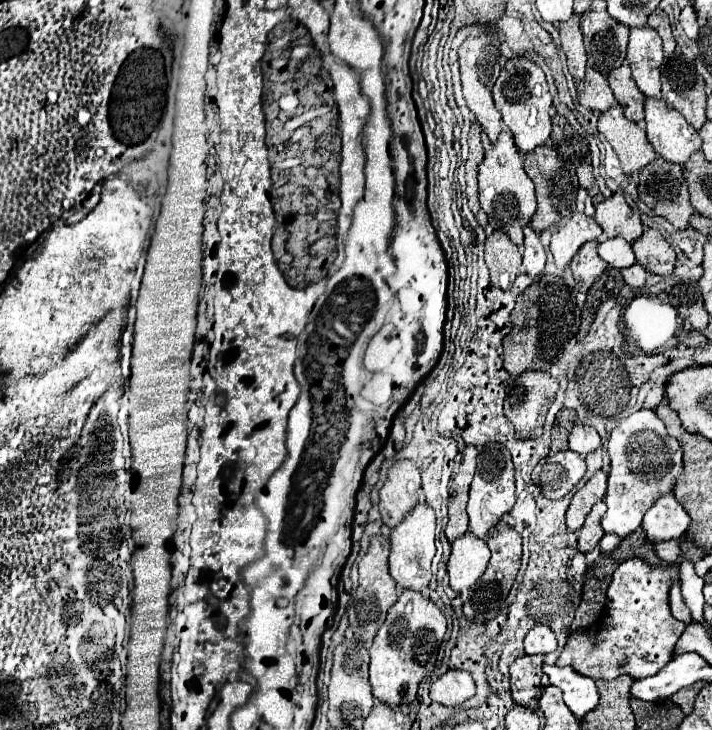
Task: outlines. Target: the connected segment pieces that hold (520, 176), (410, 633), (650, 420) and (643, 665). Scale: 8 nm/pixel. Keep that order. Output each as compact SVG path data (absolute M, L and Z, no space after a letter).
M502 131L486 151L484 161L478 167L478 193L480 193L480 207L488 213L490 225L494 229L502 229L510 235L516 245L522 245L522 227L530 223L536 211L536 197L534 197L534 183L526 175L522 167L522 157L516 151L516 143L510 131Z
M402 591L398 601L390 607L384 625L376 631L374 643L370 647L370 685L372 695L378 701L384 701L388 705L410 705L416 699L418 683L428 675L428 671L434 671L436 659L438 659L438 647L442 643L442 637L446 633L446 617L440 611L440 607L416 591Z
M640 409L620 421L610 435L608 453L612 459L612 469L608 475L608 491L604 495L606 513L602 517L602 529L618 537L626 537L636 531L642 523L644 513L652 503L674 489L678 475L684 471L682 447L666 433L662 419L652 409Z
M636 557L616 567L608 587L608 605L602 617L588 629L568 635L566 645L556 659L556 665L572 667L576 673L594 681L612 681L620 675L644 679L656 675L668 659L686 625L670 613L668 595L674 583L680 581L680 567L654 567Z

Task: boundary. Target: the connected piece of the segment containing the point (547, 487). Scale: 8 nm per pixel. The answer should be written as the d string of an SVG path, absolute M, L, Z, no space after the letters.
M566 449L550 453L548 457L540 459L532 471L532 481L534 485L540 487L544 497L560 499L578 485L584 473L586 473L584 459L578 453Z

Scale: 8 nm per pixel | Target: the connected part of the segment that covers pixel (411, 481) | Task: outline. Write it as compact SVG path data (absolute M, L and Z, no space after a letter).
M396 461L380 489L380 515L384 525L396 527L420 499L420 469L414 461Z

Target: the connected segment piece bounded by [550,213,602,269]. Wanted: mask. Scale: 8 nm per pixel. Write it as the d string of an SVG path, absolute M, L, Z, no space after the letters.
M574 213L570 221L558 225L556 233L552 233L550 241L550 251L554 255L554 261L560 269L566 269L570 259L576 255L576 251L586 243L602 235L600 225L584 215L584 213Z

